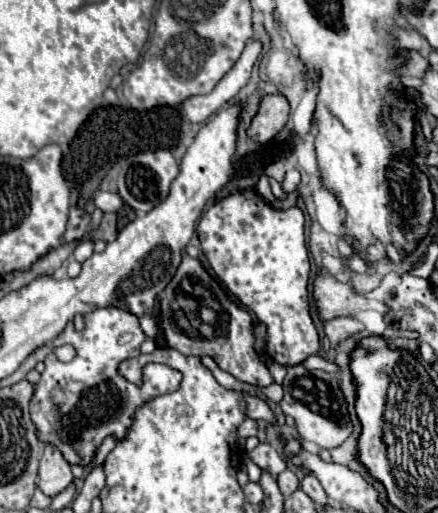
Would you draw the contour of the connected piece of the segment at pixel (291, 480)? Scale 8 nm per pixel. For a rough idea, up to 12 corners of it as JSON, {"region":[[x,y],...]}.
{"region":[[290,468],[278,474],[280,492],[290,496],[300,480]]}

